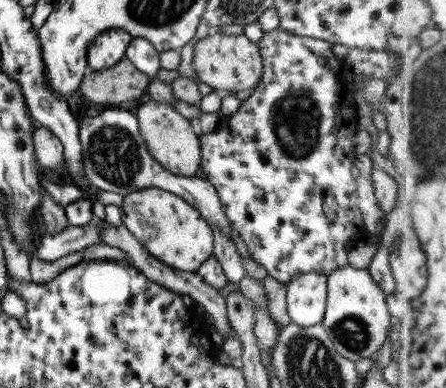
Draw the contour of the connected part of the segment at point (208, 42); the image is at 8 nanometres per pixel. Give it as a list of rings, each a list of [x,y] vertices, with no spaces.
[[[212,30],[208,36],[198,40],[193,54],[198,79],[214,90],[227,92],[248,91],[255,88],[263,74],[262,60],[259,45],[250,41],[244,33],[228,35],[217,30]]]

